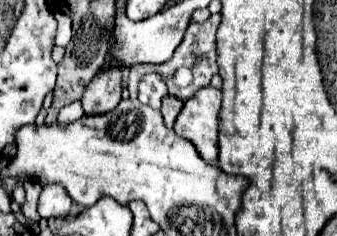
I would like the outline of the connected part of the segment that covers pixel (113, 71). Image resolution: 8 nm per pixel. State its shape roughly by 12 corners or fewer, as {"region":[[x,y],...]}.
{"region":[[121,64],[101,68],[83,94],[85,114],[121,100]]}

